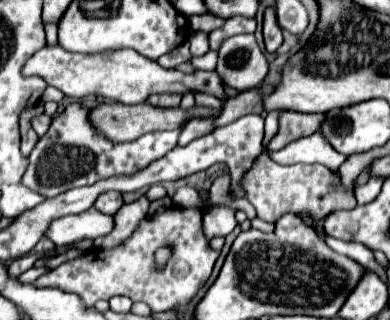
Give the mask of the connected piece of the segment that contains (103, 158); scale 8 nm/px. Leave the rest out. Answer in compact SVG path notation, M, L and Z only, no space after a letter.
M73 102L53 118L49 132L39 138L29 156L29 168L23 174L23 184L27 188L41 192L45 198L55 198L77 186L91 186L101 178L133 174L177 146L181 128L177 132L151 132L133 142L113 142L97 132L89 120L89 112L91 108Z

